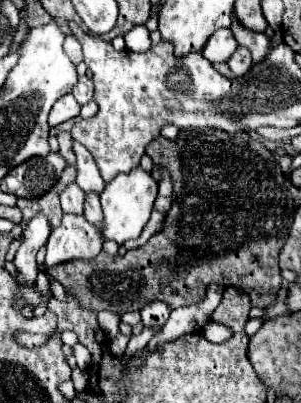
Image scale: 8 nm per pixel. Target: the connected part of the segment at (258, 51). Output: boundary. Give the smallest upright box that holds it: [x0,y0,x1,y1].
[231,19,271,65]

